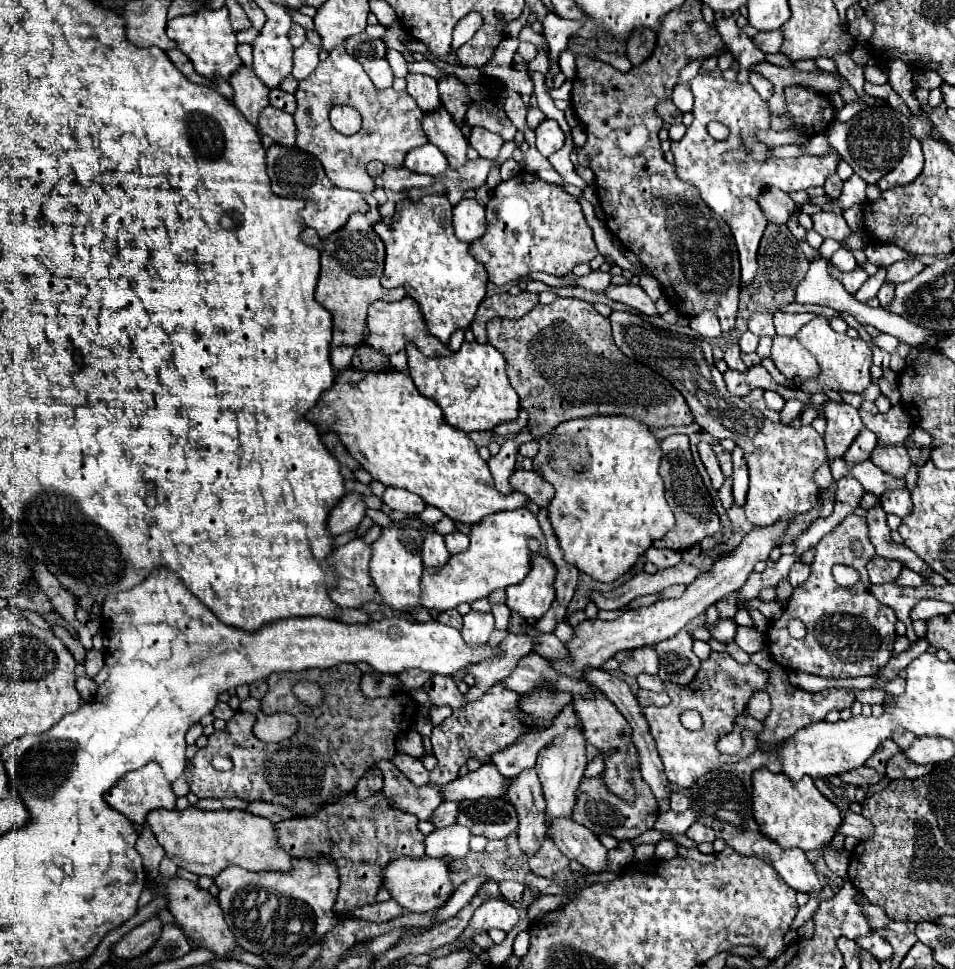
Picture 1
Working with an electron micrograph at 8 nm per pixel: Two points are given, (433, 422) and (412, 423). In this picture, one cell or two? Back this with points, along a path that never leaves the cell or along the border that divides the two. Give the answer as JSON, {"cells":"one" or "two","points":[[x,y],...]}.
{"cells":"one","points":[[423,426]]}

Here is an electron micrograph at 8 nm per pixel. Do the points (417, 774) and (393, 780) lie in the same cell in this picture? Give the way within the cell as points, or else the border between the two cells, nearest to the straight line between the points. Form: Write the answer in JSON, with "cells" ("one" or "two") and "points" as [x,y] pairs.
{"cells":"two","points":[[390,760],[412,784],[416,784],[416,786],[427,785]]}

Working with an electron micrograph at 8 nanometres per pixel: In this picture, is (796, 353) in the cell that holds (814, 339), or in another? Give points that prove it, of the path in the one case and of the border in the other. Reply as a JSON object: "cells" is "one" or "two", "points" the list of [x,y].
{"cells":"two","points":[[796,337],[800,344],[816,357],[821,368],[818,378],[809,382],[798,383]]}

